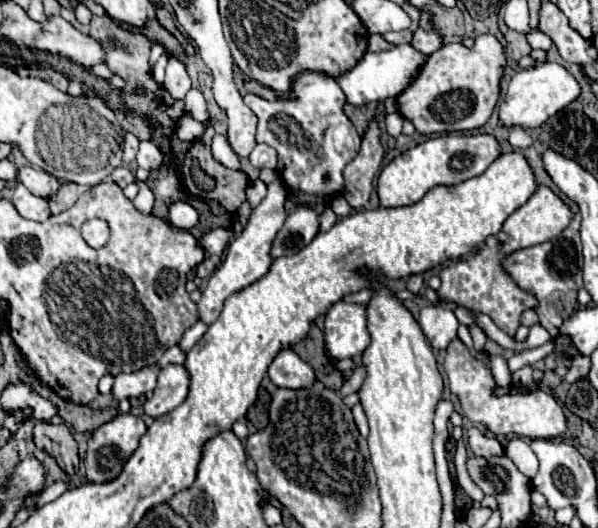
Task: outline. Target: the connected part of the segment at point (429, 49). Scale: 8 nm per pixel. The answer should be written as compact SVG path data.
M422 16L422 20L420 20L420 28L414 32L412 46L418 48L418 50L424 52L424 54L432 54L432 52L436 52L436 50L442 46L440 36L434 34L434 32L430 30L426 16Z

